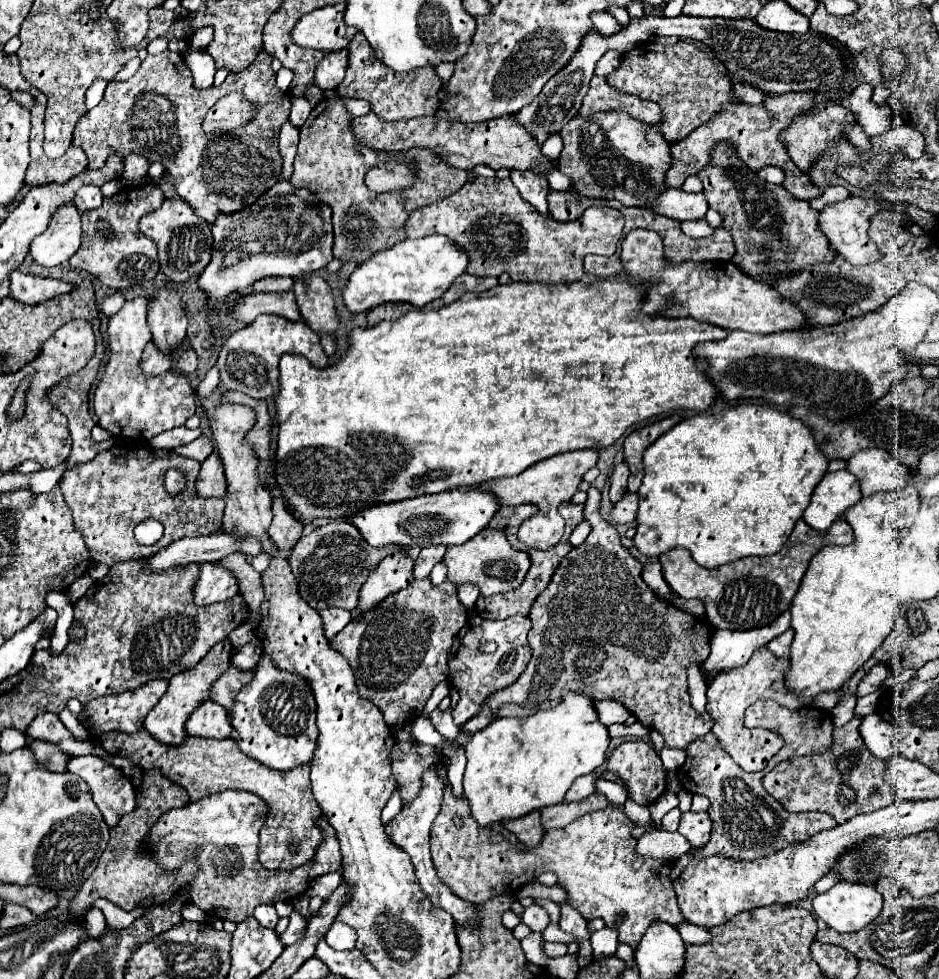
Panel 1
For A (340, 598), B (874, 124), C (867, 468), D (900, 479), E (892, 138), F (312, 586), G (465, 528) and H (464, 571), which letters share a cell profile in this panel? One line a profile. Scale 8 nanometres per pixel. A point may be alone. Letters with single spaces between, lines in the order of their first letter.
A F
B
C D
E
G
H

